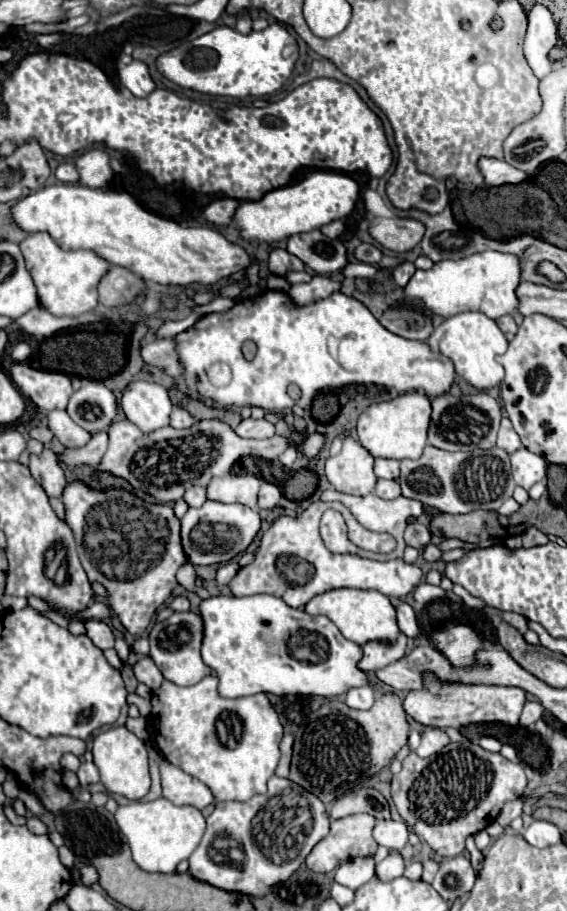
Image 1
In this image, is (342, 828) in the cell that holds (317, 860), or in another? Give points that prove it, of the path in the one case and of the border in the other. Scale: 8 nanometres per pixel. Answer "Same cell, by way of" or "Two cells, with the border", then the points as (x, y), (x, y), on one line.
Same cell, by way of (334, 847)

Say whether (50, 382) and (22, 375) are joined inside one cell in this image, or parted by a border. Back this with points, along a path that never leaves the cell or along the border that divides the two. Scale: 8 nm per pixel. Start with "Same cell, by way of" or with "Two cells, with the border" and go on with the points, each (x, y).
Same cell, by way of (36, 386)

